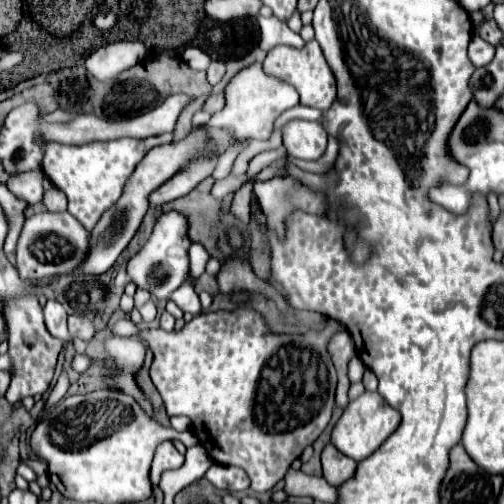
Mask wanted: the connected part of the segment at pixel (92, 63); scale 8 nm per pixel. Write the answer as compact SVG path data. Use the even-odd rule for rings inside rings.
M125 40L125 42L107 44L107 46L101 46L99 50L95 50L85 60L85 68L97 80L107 82L107 80L117 78L123 70L135 66L141 58L145 58L145 46L141 42Z

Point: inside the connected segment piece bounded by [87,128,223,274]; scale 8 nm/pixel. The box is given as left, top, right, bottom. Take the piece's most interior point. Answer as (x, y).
(111, 236)

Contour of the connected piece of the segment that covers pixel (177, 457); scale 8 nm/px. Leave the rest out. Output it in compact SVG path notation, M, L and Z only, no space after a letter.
M163 442L157 452L155 452L155 460L151 466L151 482L153 486L159 486L161 474L165 470L175 470L183 466L183 456L177 452L177 448L173 446L173 442Z

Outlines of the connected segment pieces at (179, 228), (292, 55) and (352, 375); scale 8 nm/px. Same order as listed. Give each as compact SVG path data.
M177 212L161 214L149 242L137 252L135 258L129 260L127 274L139 288L149 290L151 296L167 300L189 276L189 246L191 242L187 240L187 220L183 220L183 216Z
M313 40L313 42L307 42L305 48L297 50L297 48L287 48L287 46L279 46L275 50L271 50L263 62L263 70L273 76L273 78L279 78L281 82L287 82L291 86L295 86L295 90L299 92L301 96L301 104L303 106L311 106L311 108L317 108L321 112L329 110L333 100L335 100L335 76L331 72L331 68L327 66L327 60L319 48L319 44Z
M355 356L355 358L351 360L351 364L349 364L349 380L351 380L351 382L361 382L363 372L365 372L365 366L363 366L363 362Z

